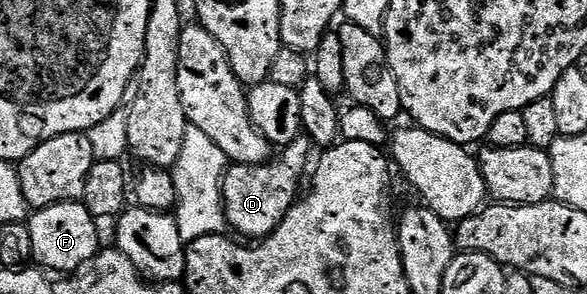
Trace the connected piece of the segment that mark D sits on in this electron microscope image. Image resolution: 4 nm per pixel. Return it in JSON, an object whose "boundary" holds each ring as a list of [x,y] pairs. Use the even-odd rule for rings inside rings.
{"boundary":[[[303,135],[281,150],[282,158],[279,161],[274,159],[265,165],[231,164],[222,180],[222,202],[226,208],[227,226],[246,237],[258,237],[254,239],[265,239],[272,231],[276,231],[294,202],[299,200],[298,184],[305,173],[307,176],[311,164],[310,152],[310,138]]]}

